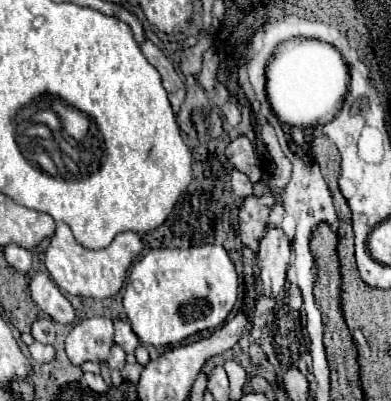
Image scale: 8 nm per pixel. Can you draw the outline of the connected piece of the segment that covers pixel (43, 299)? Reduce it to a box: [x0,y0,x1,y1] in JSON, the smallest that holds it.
[31,272,75,324]

